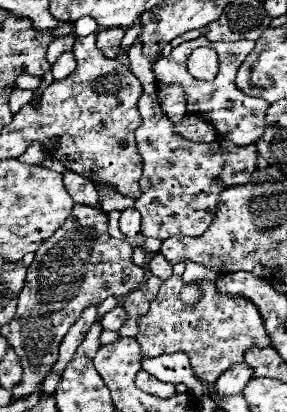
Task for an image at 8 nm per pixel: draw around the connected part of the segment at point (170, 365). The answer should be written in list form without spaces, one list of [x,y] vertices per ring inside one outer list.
[[[174,352],[174,354],[162,354],[156,358],[142,360],[142,368],[148,370],[154,378],[170,384],[186,384],[188,392],[194,396],[202,396],[204,384],[194,376],[188,354]]]

